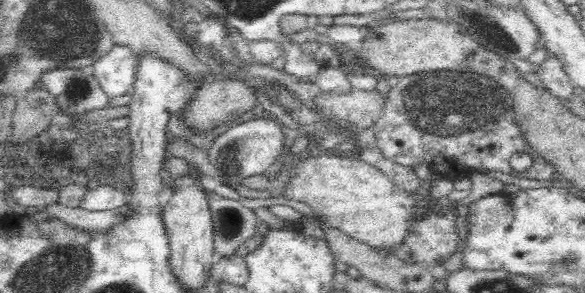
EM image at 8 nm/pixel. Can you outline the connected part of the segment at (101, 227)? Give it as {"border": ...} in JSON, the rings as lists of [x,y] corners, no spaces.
{"border":[[[56,203],[45,206],[43,210],[67,225],[87,232],[106,231],[109,227],[115,226],[124,215],[131,214],[127,206],[111,211],[87,211],[80,207],[68,208]]]}

